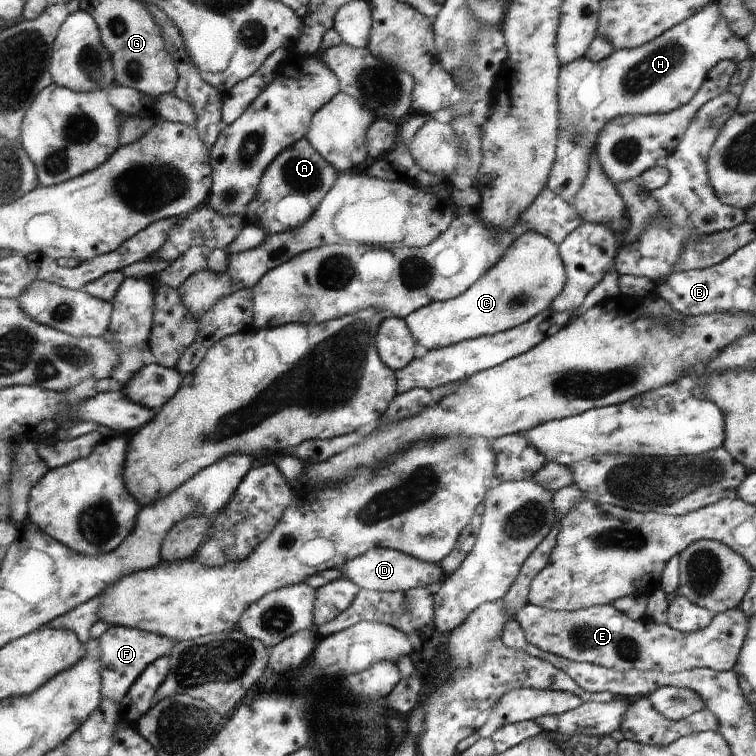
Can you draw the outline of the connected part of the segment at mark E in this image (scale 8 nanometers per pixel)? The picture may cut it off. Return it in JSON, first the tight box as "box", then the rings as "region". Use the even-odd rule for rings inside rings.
{"box":[515,602,748,674],"region":[[[528,602],[516,611],[515,619],[522,627],[526,640],[536,648],[574,662],[600,665],[620,672],[638,670],[638,672],[662,671],[670,674],[688,672],[694,668],[729,671],[739,662],[739,654],[746,644],[748,631],[748,616],[740,608],[715,614],[706,628],[689,633],[676,630],[668,623],[652,622],[645,617],[640,620],[628,618],[628,615],[619,611],[613,604],[594,605],[575,611],[555,611]]]}

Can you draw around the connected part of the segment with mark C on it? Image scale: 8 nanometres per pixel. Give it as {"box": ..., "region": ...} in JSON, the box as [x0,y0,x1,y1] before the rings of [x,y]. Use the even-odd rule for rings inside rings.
{"box":[404,230,567,351],"region":[[[534,230],[519,231],[512,246],[504,252],[503,258],[492,269],[488,269],[466,293],[446,302],[431,302],[404,318],[416,344],[424,346],[428,351],[456,345],[458,342],[515,328],[536,317],[536,314],[550,309],[552,302],[555,302],[567,285],[567,267],[564,266],[562,255],[558,254],[558,247],[551,239]]]}

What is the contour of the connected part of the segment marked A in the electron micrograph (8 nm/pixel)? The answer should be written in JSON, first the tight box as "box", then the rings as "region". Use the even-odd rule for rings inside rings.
{"box":[245,137,337,232],"region":[[[307,137],[300,140],[298,144],[292,145],[290,149],[283,150],[280,158],[274,158],[270,166],[272,170],[268,170],[268,174],[264,174],[264,182],[260,182],[260,194],[256,194],[256,202],[252,202],[252,206],[247,206],[245,219],[247,224],[260,224],[261,228],[268,228],[272,232],[284,231],[280,224],[272,224],[272,214],[280,198],[300,190],[306,198],[310,198],[310,204],[318,208],[320,201],[327,196],[337,181],[336,170],[311,145],[311,142],[308,142]]]}

